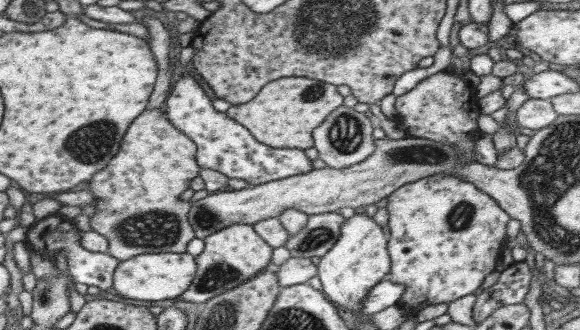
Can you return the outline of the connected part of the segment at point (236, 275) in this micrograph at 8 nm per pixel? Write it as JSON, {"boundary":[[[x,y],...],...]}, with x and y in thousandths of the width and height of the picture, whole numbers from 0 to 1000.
{"boundary":[[[403,676],[395,688],[384,688],[384,694],[350,724],[350,736],[350,758],[343,773],[334,779],[338,797],[334,842],[329,848],[328,867],[309,900],[302,900],[302,906],[281,906],[281,912],[240,912],[240,906],[207,900],[191,882],[174,885],[171,900],[250,930],[274,927],[286,933],[297,927],[297,918],[303,909],[324,912],[348,927],[364,900],[395,882],[398,873],[409,870],[409,864],[416,864],[421,852],[433,845],[433,839],[447,827],[452,815],[459,815],[467,800],[469,752],[450,718],[440,709],[433,682]]]}

